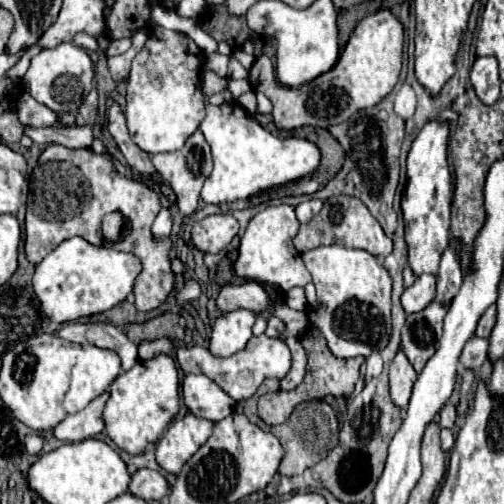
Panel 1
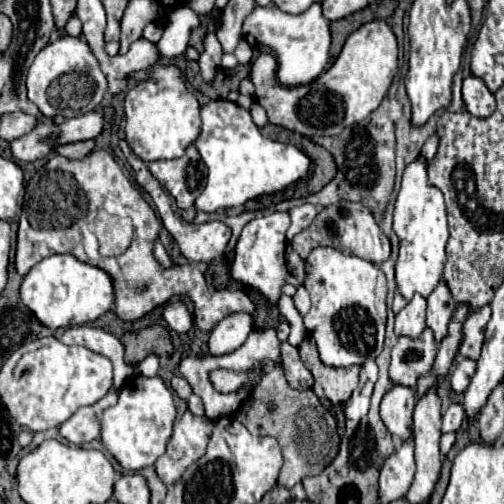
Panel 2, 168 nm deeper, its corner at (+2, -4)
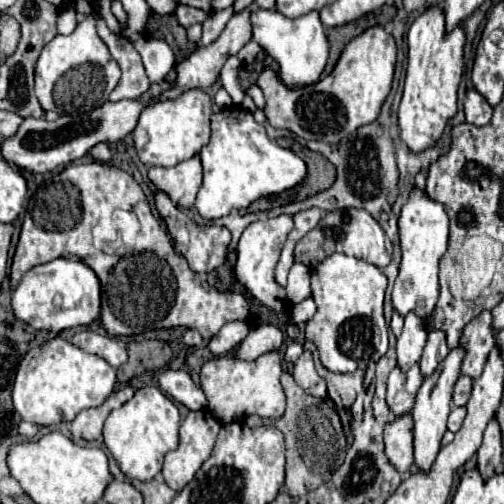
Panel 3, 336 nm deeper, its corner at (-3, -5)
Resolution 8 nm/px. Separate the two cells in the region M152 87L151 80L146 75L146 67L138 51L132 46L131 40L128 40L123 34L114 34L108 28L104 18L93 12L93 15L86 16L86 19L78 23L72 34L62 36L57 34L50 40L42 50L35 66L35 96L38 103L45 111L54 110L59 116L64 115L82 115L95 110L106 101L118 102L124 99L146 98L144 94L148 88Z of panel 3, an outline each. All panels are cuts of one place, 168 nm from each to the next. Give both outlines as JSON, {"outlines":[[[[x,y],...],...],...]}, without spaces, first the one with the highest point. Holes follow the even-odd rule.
{"outlines":[[[[93,12],[93,15],[98,36],[106,44],[112,59],[118,63],[121,71],[121,78],[110,94],[109,101],[146,98],[144,94],[148,92],[148,88],[153,88],[153,85],[146,75],[146,67],[144,67],[140,54],[132,46],[131,40],[121,33],[114,34],[98,12]]],[[[94,15],[86,16],[72,34],[57,34],[44,46],[35,66],[35,96],[45,111],[82,115],[109,101],[119,78],[120,68],[96,32]]]]}

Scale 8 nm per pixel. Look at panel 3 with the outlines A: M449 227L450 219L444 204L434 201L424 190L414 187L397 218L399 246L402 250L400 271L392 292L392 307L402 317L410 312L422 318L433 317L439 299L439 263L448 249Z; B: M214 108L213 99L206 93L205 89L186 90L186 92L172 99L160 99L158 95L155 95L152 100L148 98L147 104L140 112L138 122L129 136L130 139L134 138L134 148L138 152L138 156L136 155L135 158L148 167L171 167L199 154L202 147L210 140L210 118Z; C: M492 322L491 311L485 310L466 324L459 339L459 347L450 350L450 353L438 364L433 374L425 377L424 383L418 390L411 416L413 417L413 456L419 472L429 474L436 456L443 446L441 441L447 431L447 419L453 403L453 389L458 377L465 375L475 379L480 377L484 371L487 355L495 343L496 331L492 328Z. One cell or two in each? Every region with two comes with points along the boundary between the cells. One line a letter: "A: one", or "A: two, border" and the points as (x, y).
A: one
B: one
C: two, border (458, 347), (464, 352), (460, 365), (461, 374)

